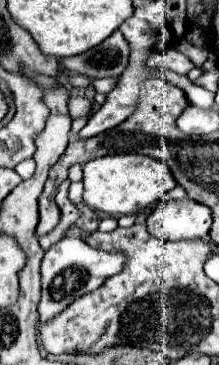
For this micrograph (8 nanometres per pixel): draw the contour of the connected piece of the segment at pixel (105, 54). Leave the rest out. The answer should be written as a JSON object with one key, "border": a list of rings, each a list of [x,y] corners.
{"border":[[[116,30],[114,36],[110,36],[110,40],[98,44],[98,48],[92,48],[82,56],[62,60],[62,64],[70,72],[78,72],[88,78],[118,76],[128,68],[128,62],[130,62],[130,44],[120,30]]]}

